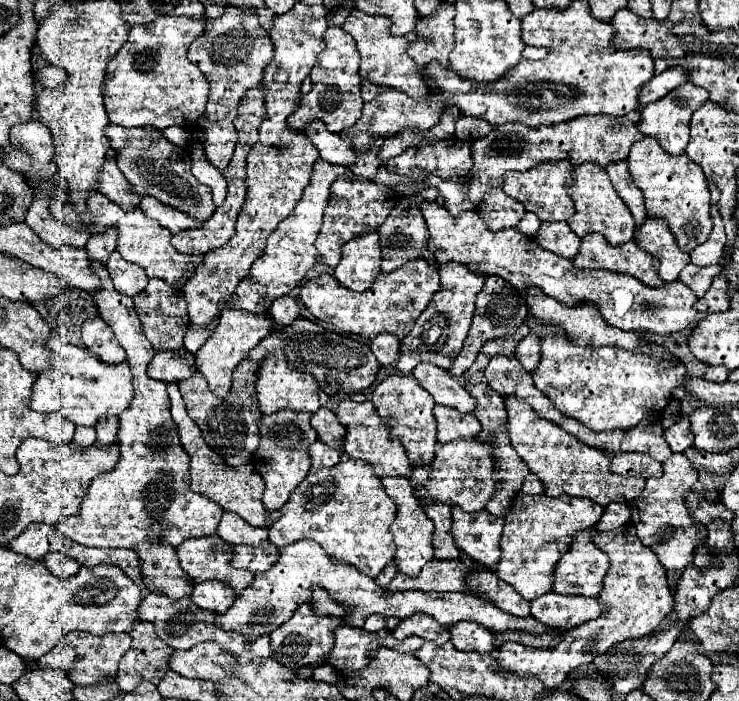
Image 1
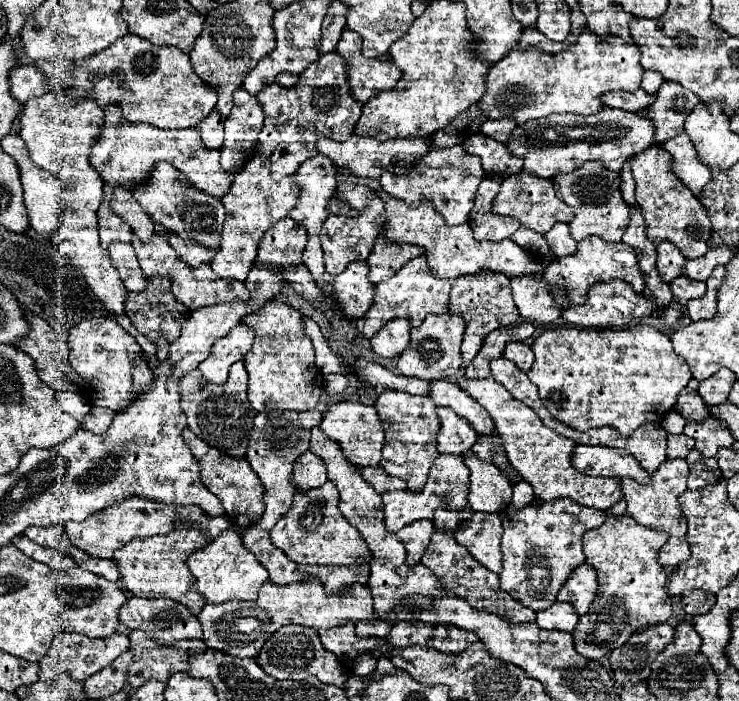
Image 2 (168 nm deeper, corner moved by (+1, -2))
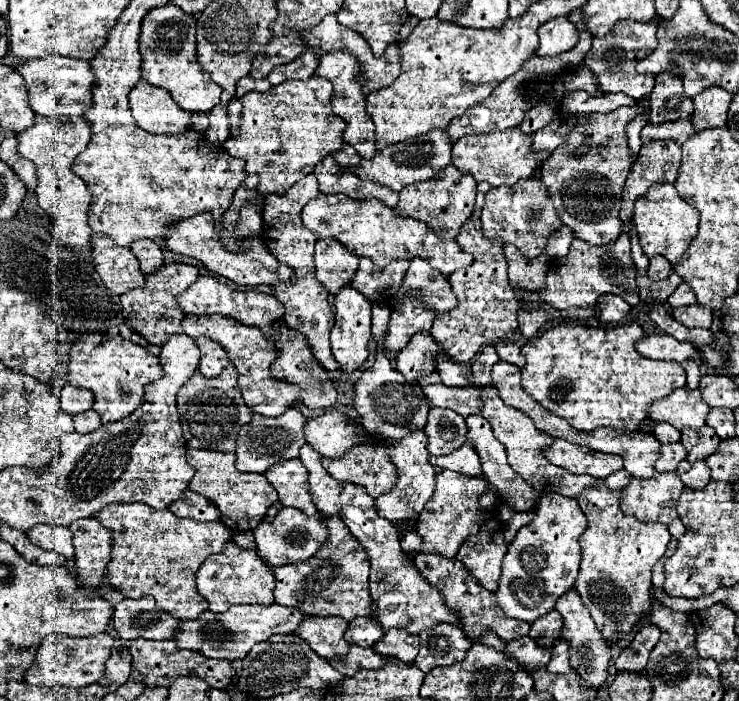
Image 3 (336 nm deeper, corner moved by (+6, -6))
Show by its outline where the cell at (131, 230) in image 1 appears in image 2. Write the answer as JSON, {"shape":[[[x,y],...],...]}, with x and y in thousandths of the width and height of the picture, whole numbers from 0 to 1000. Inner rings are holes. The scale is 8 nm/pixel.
{"shape":[[[206,334],[203,345],[192,345],[187,337],[179,340],[179,354],[187,365],[187,374],[189,374],[189,382],[195,388],[198,397],[203,394],[227,394],[230,402],[233,402],[233,411],[235,411],[235,422],[257,442],[265,442],[265,439],[276,439],[276,437],[287,437],[292,431],[314,431],[314,428],[336,428],[336,414],[330,411],[327,402],[314,402],[314,399],[303,399],[298,397],[287,382],[284,377],[271,377],[271,379],[254,379],[246,368],[241,368],[241,362],[230,354],[227,342],[217,334]]]}

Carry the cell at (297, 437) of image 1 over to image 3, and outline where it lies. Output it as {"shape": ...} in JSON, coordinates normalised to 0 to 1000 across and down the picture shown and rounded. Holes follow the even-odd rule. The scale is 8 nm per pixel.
{"shape":[[[388,582],[380,593],[364,596],[353,591],[342,591],[340,602],[326,608],[321,616],[321,642],[318,642],[318,665],[323,673],[359,673],[364,665],[380,659],[405,653],[405,639],[413,633],[410,608],[413,593],[402,582]]]}

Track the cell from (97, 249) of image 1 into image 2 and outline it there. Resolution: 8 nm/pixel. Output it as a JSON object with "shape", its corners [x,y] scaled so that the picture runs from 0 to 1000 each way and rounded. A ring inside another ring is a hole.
{"shape":[[[146,151],[141,154],[141,180],[135,188],[135,197],[124,208],[122,231],[133,243],[133,248],[141,257],[141,291],[133,300],[133,325],[135,325],[135,345],[143,357],[154,342],[160,345],[176,345],[176,322],[160,311],[149,300],[149,280],[157,265],[168,265],[179,271],[184,262],[198,260],[203,254],[203,245],[211,231],[225,228],[235,240],[241,240],[249,248],[249,257],[268,271],[276,271],[292,282],[300,282],[317,257],[314,248],[306,248],[298,240],[298,214],[279,214],[271,203],[271,194],[263,183],[252,185],[217,185],[211,180],[200,177],[179,177],[171,174],[162,163],[162,154]]]}

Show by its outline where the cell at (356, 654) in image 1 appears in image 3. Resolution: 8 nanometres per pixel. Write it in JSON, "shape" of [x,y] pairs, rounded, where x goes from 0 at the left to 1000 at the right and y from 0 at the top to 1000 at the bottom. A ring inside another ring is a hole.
{"shape":[[[415,879],[410,882],[399,904],[407,907],[432,936],[448,939],[472,930],[472,919],[464,913],[467,899],[470,899],[470,887],[464,882]]]}

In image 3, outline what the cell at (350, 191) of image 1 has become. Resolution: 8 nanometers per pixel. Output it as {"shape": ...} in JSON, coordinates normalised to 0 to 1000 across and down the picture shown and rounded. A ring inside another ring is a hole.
{"shape":[[[429,342],[426,348],[426,391],[429,399],[445,414],[445,419],[456,419],[464,408],[475,402],[480,394],[486,368],[461,351],[456,342]]]}

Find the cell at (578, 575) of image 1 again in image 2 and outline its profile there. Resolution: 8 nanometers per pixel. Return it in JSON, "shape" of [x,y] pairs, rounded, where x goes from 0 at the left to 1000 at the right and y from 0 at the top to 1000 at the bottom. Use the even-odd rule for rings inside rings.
{"shape":[[[788,802],[769,822],[769,830],[763,830],[763,836],[758,839],[755,856],[777,862],[782,876],[793,876],[798,862],[801,862],[801,856],[804,856],[806,842],[809,842],[806,813],[801,813],[801,807],[796,807],[796,802]]]}

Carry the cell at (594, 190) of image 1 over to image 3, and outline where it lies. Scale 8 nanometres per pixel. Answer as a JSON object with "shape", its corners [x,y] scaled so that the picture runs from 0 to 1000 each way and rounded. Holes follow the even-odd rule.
{"shape":[[[862,146],[859,151],[843,151],[824,163],[783,165],[781,180],[767,191],[762,208],[754,208],[732,234],[732,257],[743,268],[756,311],[775,328],[778,340],[794,348],[829,348],[838,340],[840,271],[862,225],[848,208],[848,177],[870,157],[873,154]],[[792,197],[800,197],[800,208],[792,220],[781,220]]]}

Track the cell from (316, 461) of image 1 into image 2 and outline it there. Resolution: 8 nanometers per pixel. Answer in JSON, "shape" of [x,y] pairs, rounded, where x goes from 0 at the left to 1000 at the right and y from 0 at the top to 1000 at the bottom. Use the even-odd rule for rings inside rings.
{"shape":[[[414,645],[411,650],[406,650],[398,662],[398,690],[401,699],[419,699],[419,696],[430,696],[444,685],[444,676],[438,670],[438,659],[433,659],[433,653],[428,653],[428,648]]]}

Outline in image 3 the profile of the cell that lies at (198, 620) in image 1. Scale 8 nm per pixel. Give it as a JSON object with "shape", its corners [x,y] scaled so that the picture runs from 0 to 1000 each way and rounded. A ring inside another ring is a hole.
{"shape":[[[169,853],[153,870],[153,896],[169,913],[229,913],[237,907],[240,893],[242,884],[215,870],[207,853]]]}

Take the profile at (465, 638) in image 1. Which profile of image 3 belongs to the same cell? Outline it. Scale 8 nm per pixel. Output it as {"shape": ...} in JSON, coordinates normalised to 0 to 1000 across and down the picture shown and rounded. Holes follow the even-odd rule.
{"shape":[[[591,890],[583,899],[567,904],[570,927],[562,939],[562,947],[578,961],[591,950],[610,950],[624,944],[637,924],[637,913],[613,890]]]}

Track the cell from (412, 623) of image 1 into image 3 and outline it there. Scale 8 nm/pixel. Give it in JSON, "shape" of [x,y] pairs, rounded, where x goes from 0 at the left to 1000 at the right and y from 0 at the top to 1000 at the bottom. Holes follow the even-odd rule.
{"shape":[[[529,896],[529,899],[521,899],[518,910],[513,913],[513,919],[505,922],[505,927],[518,939],[532,936],[545,944],[559,944],[562,936],[567,933],[567,907],[553,904],[551,899]]]}

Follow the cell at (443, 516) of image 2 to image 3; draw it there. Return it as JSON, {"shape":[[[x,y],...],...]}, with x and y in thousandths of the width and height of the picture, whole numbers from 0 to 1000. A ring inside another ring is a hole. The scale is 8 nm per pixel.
{"shape":[[[594,670],[589,676],[589,702],[586,708],[578,713],[570,736],[567,736],[567,748],[564,748],[564,759],[570,765],[570,787],[578,790],[597,790],[602,796],[616,796],[621,779],[640,762],[648,759],[648,753],[667,739],[667,728],[654,728],[648,722],[648,710],[664,699],[659,682],[648,679],[648,682],[632,682],[621,673],[613,670]]]}

